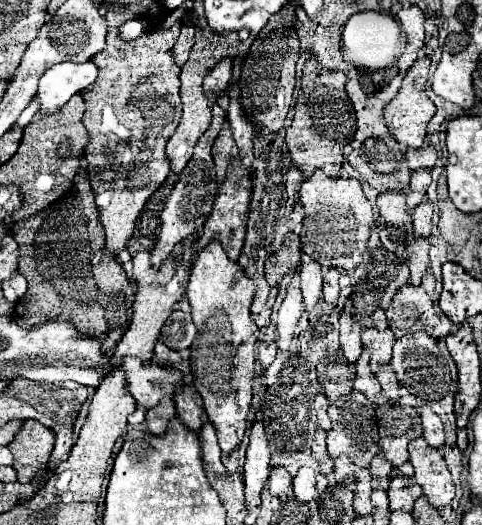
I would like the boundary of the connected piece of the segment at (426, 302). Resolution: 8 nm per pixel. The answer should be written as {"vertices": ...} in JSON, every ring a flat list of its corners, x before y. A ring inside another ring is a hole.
{"vertices":[[431,269,423,273,421,285,403,285,401,291,395,293,389,309,387,309,387,321,391,331,395,333,397,341,393,345,393,359,391,365,401,381,401,385,423,399,443,421,445,425,445,445,455,447,455,415,453,415,453,399,457,391,457,367,453,357,449,355,445,347,445,337,453,333,453,323,445,319,445,315,433,317,429,323,423,321,425,311,439,311,437,303,437,279]]}

